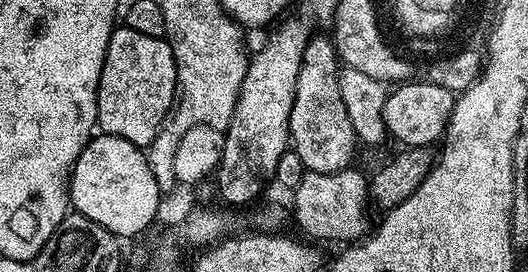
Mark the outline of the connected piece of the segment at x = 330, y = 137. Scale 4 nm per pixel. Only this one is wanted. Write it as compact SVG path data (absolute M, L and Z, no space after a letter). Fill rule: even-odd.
M314 35L310 39L307 50L303 50L303 62L299 66L297 85L295 86L295 102L291 106L289 119L289 139L292 151L299 154L306 172L331 174L350 167L353 161L353 147L358 147L359 141L351 126L351 118L347 118L347 106L343 106L343 98L339 95L339 57L334 42L328 35Z

